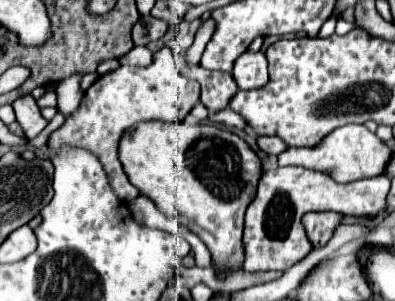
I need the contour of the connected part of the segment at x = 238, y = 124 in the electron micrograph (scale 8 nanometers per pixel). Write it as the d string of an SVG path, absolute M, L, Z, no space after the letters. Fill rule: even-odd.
M231 108L217 112L217 116L213 116L213 120L219 122L219 124L225 124L227 128L245 128L245 126L247 126L245 118L239 116L237 112L233 112Z

